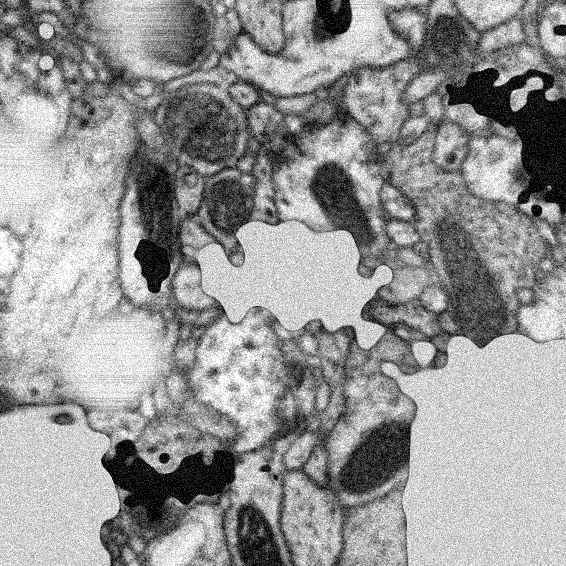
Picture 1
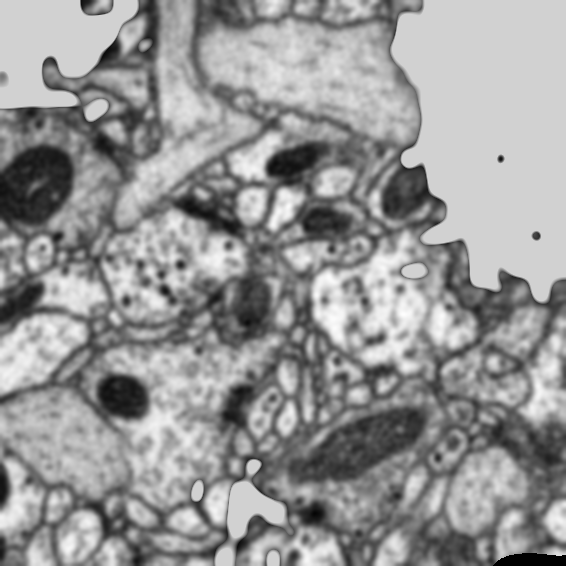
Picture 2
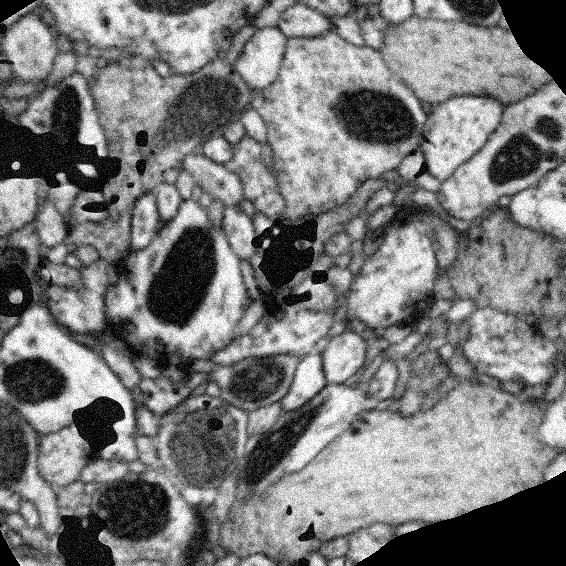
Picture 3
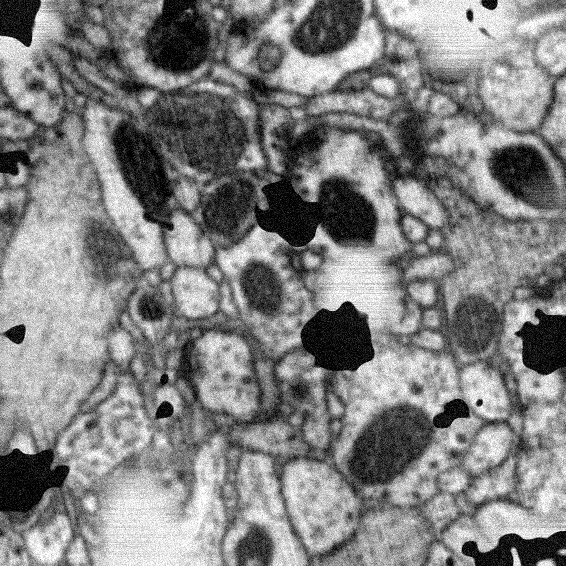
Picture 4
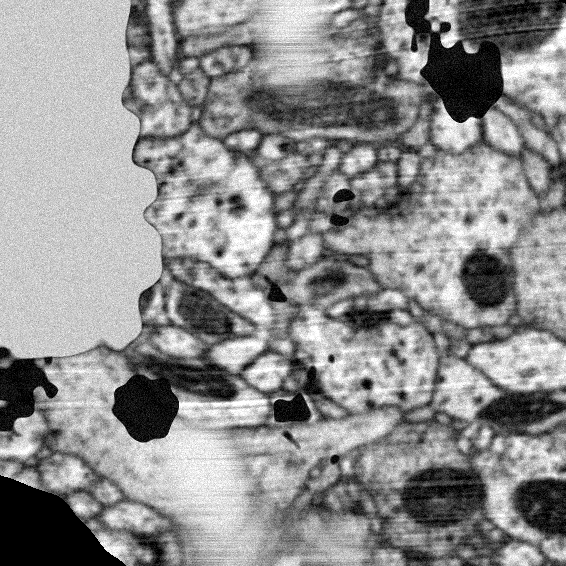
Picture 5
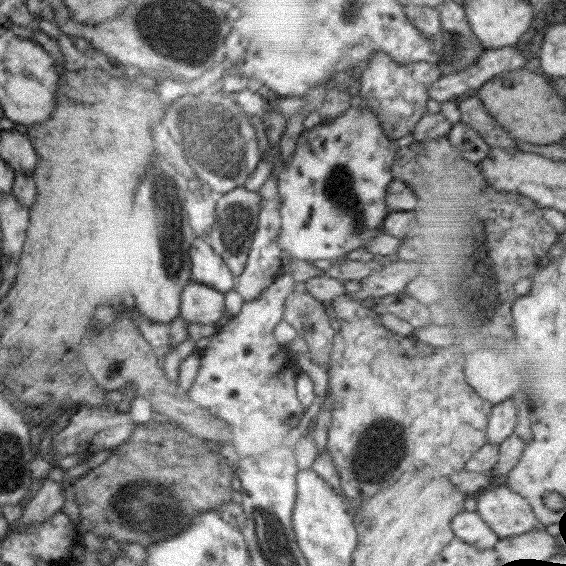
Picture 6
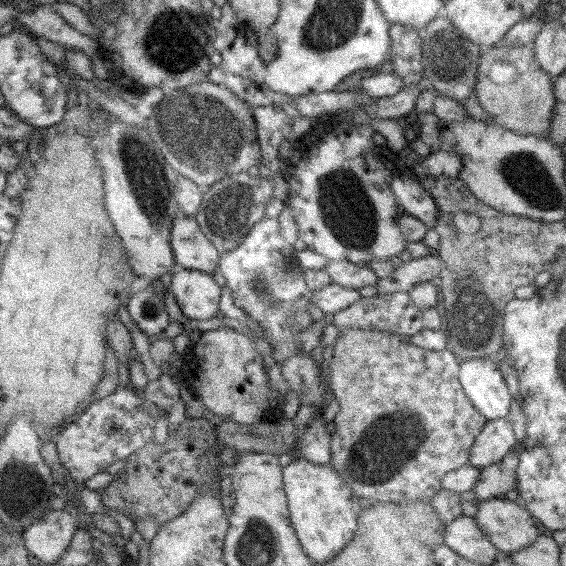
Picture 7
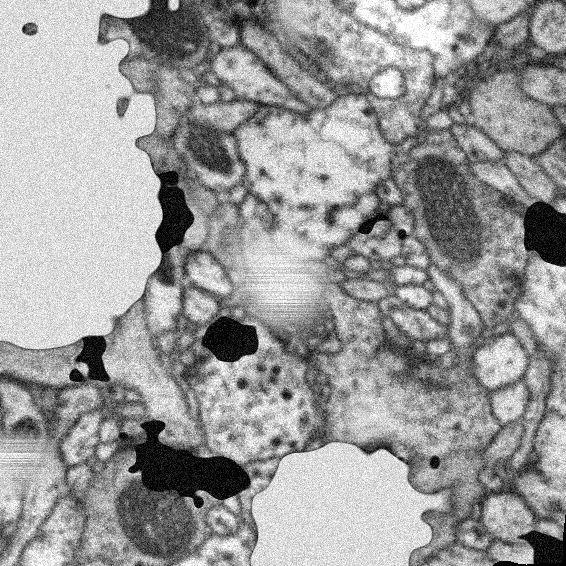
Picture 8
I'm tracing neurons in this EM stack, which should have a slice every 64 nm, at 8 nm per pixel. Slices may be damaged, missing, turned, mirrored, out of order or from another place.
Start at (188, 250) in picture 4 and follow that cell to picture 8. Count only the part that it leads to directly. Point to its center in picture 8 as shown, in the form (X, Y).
(204, 272)

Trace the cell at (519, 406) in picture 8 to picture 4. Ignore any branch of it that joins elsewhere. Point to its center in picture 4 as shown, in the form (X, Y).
(492, 444)

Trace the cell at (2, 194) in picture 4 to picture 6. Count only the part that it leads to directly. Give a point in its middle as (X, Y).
(14, 219)

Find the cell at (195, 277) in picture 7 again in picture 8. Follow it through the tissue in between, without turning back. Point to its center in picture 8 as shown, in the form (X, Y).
(199, 307)

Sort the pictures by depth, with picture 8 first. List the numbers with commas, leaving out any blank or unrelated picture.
8, 2, 5, 6, 1, 3, 7, 4

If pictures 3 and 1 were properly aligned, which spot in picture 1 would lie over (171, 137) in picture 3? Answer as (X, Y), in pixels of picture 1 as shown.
(460, 265)

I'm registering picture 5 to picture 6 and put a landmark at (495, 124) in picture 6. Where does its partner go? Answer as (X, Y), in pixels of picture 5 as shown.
(217, 32)

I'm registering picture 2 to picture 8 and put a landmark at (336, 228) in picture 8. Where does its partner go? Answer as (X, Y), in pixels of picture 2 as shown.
(344, 329)

